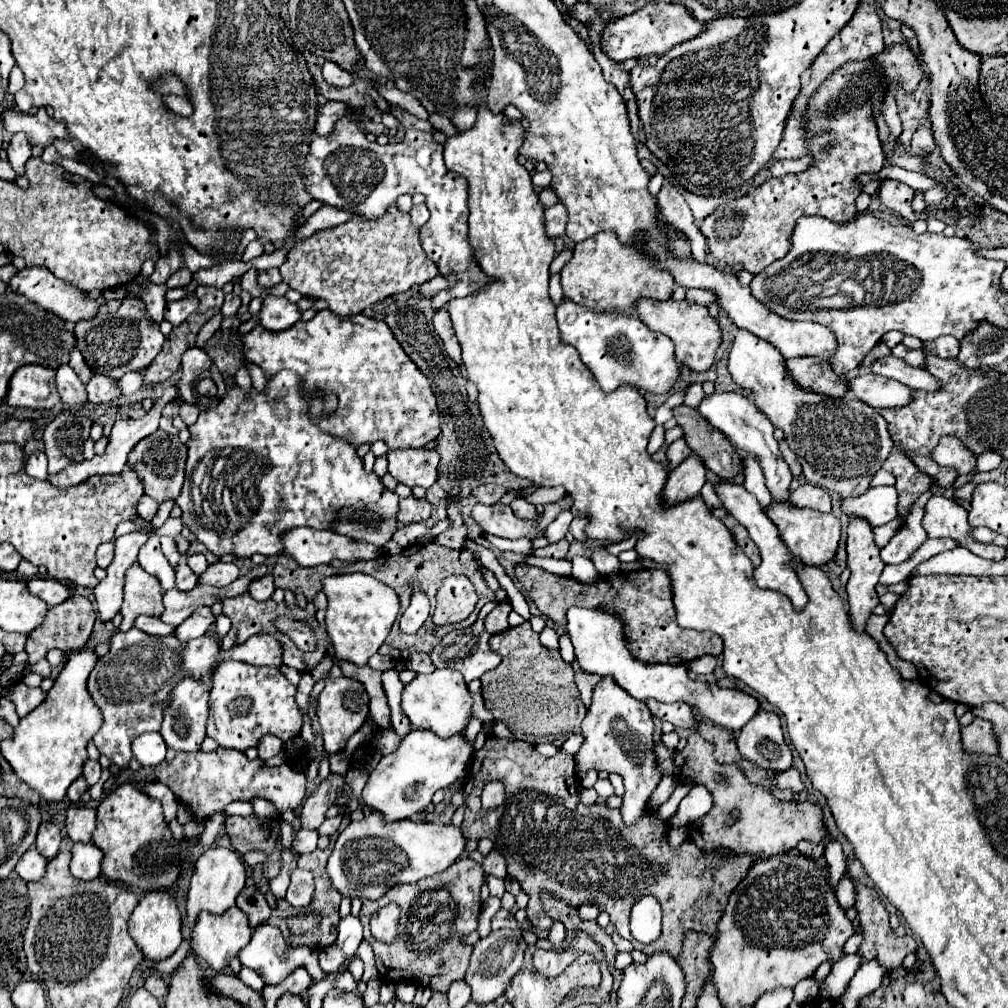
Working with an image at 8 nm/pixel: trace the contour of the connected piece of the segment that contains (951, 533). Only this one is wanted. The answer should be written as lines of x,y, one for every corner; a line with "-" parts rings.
945,496
929,498
921,524
929,538
953,538
959,546
987,560
1005,558
1005,548
981,544
975,538
971,538
971,524
967,522
967,510

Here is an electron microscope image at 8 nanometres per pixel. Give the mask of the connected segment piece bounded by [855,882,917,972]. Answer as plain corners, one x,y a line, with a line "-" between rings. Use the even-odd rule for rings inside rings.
855,882
855,910
857,910
857,918
859,918
859,926
863,928
861,934
863,934
863,942
859,946
859,956
861,956
861,962
869,962
869,960
877,960
887,972
893,970
893,968
899,968
903,958
907,956
907,948
909,948
909,954
917,950
917,942
911,938
911,940
899,940
895,936
895,932
889,928
889,912
887,908
881,904
879,908
879,894
873,890
873,888
867,888
859,882

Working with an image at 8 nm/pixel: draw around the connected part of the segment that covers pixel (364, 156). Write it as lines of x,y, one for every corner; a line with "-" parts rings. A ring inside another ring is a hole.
395,106
393,108
397,120
405,122
405,140
401,144
385,144
379,146
377,142
369,142
363,134
363,130
359,126
355,126
353,120
353,110
347,112
347,116
343,120
339,120
339,124
335,126
335,132
327,138
313,138
313,142
309,144
309,154
305,158
303,164
303,178
305,178
305,190
319,202
323,204
335,204
337,208
351,208
355,214
359,216
367,216
367,218
379,218
379,214
383,214
383,210
387,210
387,206
397,201
399,194
407,194
407,192
423,192
425,194
425,202
429,206
431,218
427,220
427,224
423,226
423,250
425,254
437,264
439,274
441,276
457,276
457,284
449,290
441,290
435,294
435,298
431,300
433,310
445,308
449,300
459,298
459,296
469,296
477,290
481,290
487,282
491,282
491,278
479,268
473,248
469,244
467,238
467,180
463,176
459,176
457,172
451,172
445,168
443,164
443,146
439,142
433,140
433,126
427,120
419,120
417,116
405,112
403,108

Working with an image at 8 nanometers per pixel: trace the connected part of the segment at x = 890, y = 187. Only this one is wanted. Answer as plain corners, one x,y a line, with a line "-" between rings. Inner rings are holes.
883,180
881,188
879,188
879,198
881,202
891,208
893,212
901,214
903,218
907,218
911,224
917,220
927,220
931,214
927,210
923,212
913,212
911,208
911,200
913,200
913,188
909,188
903,182
897,180

